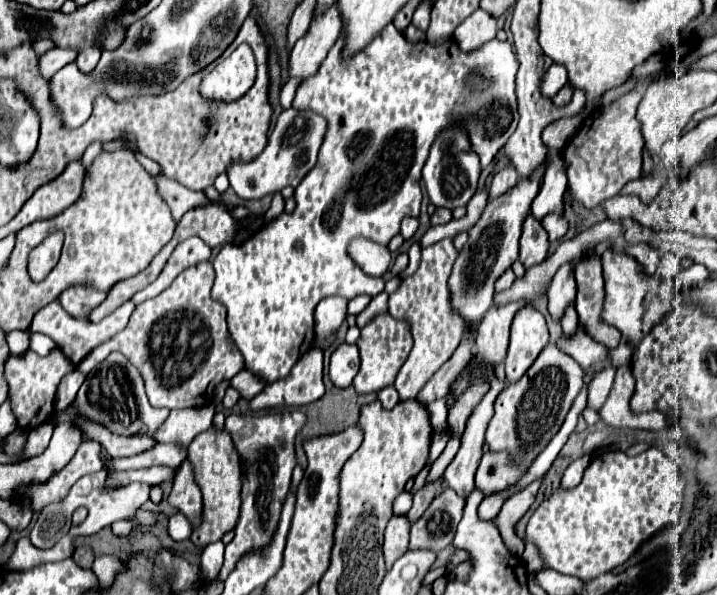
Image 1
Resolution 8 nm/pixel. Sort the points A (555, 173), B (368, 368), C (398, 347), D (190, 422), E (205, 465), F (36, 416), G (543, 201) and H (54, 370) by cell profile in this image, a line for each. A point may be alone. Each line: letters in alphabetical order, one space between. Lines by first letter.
A G
B C
D
E
F H

